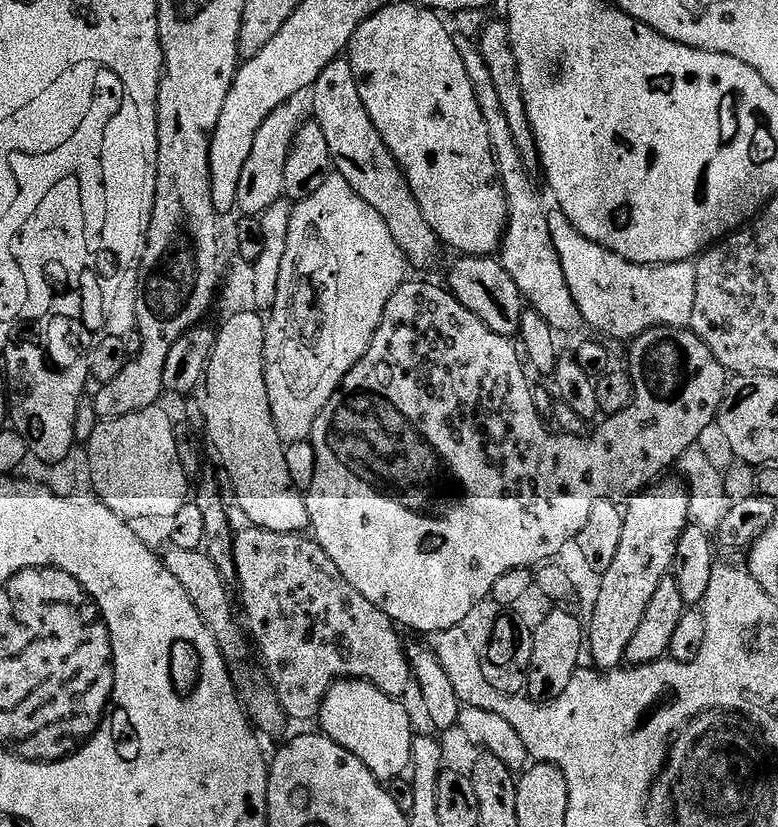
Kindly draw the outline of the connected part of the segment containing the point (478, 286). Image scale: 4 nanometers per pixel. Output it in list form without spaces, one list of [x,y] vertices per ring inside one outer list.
[[[464,256],[449,270],[446,284],[458,302],[462,302],[470,314],[482,318],[482,322],[490,326],[494,334],[512,338],[519,333],[526,301],[499,259],[492,256]]]

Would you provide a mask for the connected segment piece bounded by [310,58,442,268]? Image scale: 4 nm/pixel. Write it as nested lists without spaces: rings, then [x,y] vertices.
[[[341,58],[330,62],[322,74],[318,74],[315,84],[310,89],[312,96],[312,112],[314,122],[321,128],[326,138],[326,146],[330,146],[330,158],[333,169],[390,226],[390,234],[394,234],[394,242],[402,249],[409,261],[416,260],[420,268],[432,268],[440,256],[442,245],[434,234],[430,222],[422,218],[422,206],[414,198],[408,185],[408,179],[400,169],[400,163],[394,158],[392,151],[382,142],[382,134],[374,126],[366,106],[362,102],[362,94],[358,94],[358,82],[347,59]]]

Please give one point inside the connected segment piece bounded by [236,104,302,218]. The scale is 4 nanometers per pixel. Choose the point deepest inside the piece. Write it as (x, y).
(262, 181)

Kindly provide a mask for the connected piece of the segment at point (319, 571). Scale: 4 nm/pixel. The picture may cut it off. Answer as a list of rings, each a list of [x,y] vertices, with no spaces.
[[[244,526],[241,532],[239,529],[235,538],[234,562],[242,616],[251,639],[253,636],[260,647],[271,691],[289,721],[315,721],[326,694],[337,680],[368,680],[387,696],[404,698],[414,681],[408,648],[400,641],[401,629],[396,621],[378,610],[370,598],[362,598],[362,594],[342,578],[342,570],[330,562],[330,554],[322,550],[316,539],[308,534],[271,532],[251,526]]]

